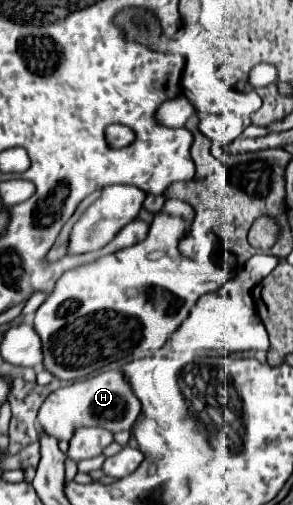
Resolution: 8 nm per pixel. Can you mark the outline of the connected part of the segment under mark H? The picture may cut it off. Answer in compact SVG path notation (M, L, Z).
M107 370L83 382L75 382L51 392L51 396L39 408L37 424L45 434L57 440L69 440L77 426L101 426L111 432L131 430L139 416L139 410L141 402L133 394L125 374L121 370Z

